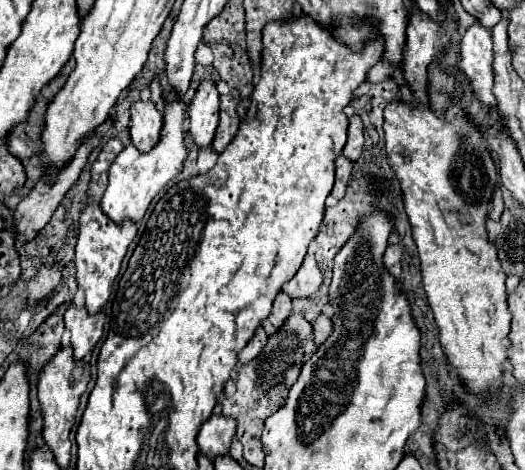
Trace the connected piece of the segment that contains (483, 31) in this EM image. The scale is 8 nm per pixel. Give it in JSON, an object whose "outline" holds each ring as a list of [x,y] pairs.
{"outline":[[[472,24],[462,36],[460,68],[470,78],[480,102],[494,106],[492,94],[492,30],[480,24]]]}

